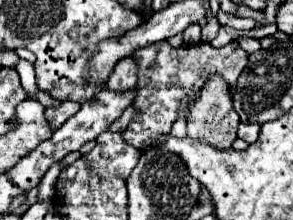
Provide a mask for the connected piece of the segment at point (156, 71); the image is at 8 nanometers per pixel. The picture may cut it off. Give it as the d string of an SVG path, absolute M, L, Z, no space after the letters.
M159 41L151 47L143 47L135 51L135 61L139 65L139 97L135 97L135 107L141 109L141 115L129 123L129 127L123 131L123 137L129 145L139 149L139 141L147 141L147 137L157 137L169 133L173 121L177 119L179 101L183 95L199 97L199 89L205 85L207 75L221 73L225 81L235 87L239 73L247 65L247 53L235 45L229 43L221 49L213 49L209 43L197 43L197 45L181 45L173 49L167 41Z

